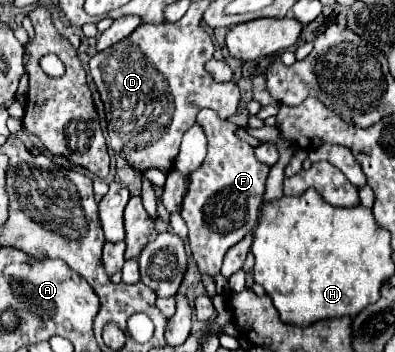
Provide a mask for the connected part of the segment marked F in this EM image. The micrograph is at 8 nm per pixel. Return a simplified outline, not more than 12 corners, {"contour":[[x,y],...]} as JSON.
{"contour":[[200,110],[208,156],[182,218],[210,296],[256,228],[270,166],[238,126]]}

